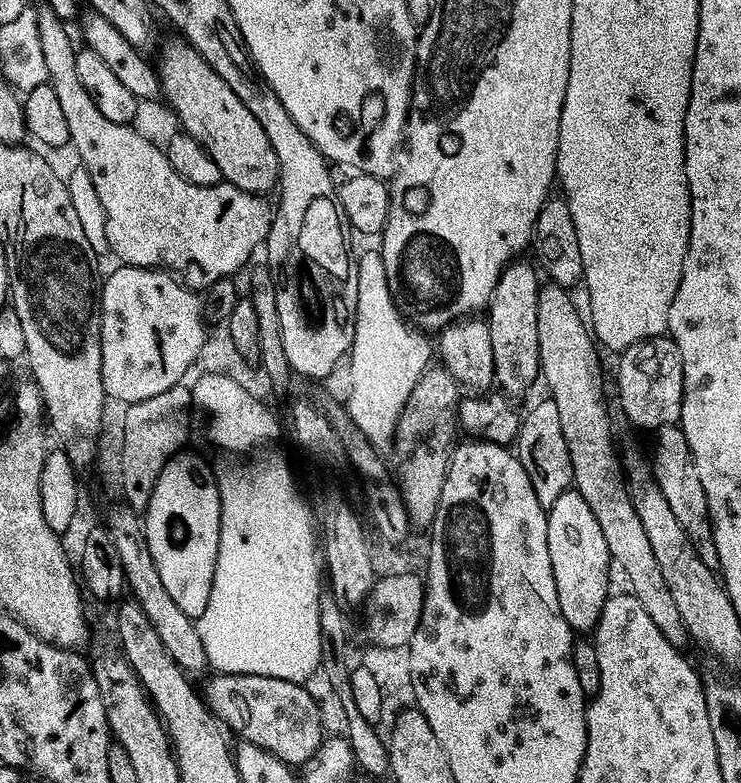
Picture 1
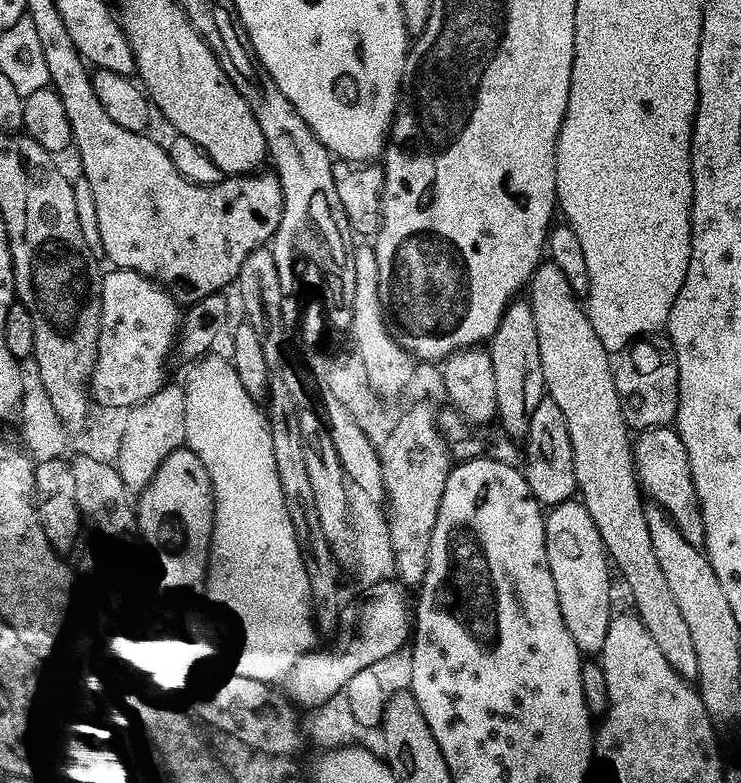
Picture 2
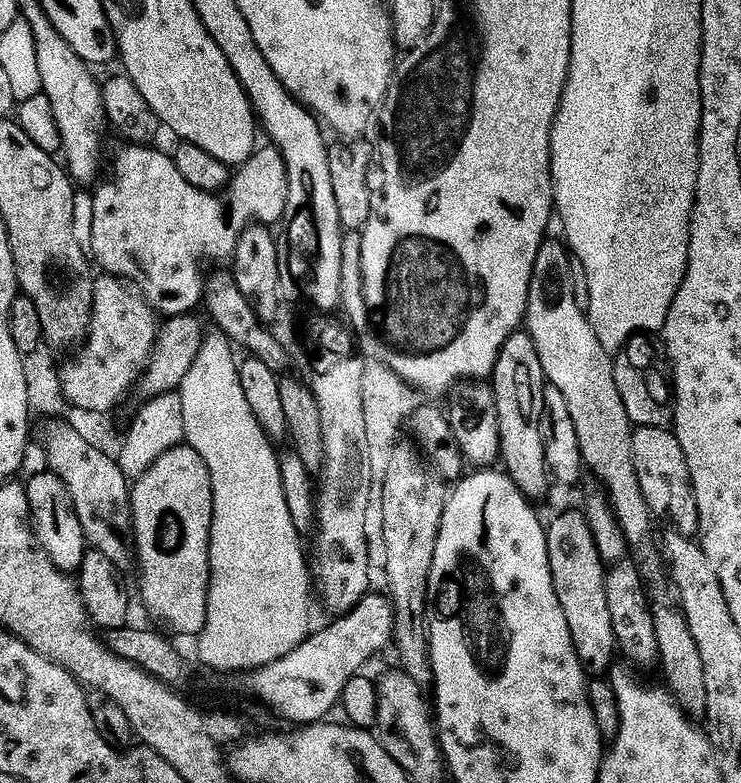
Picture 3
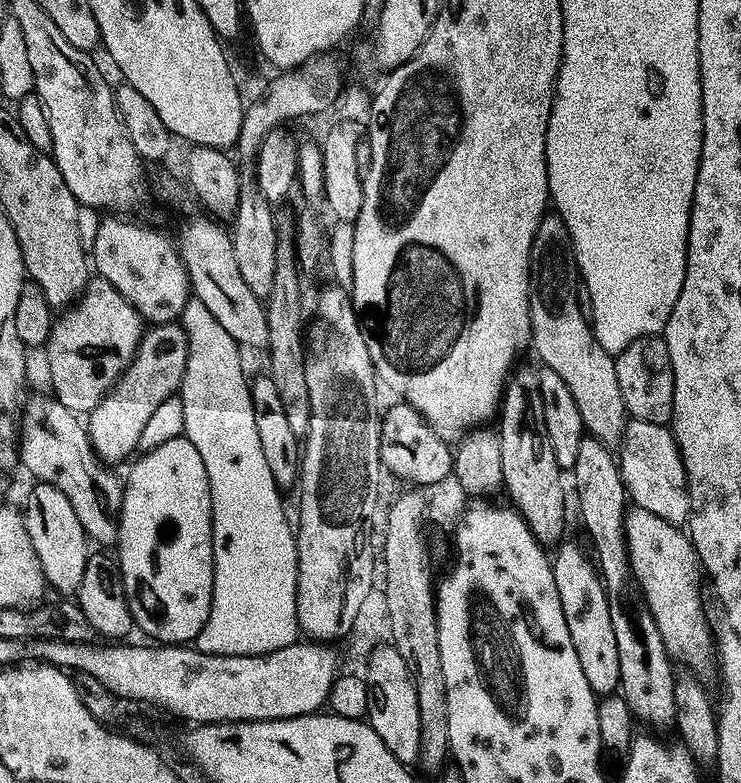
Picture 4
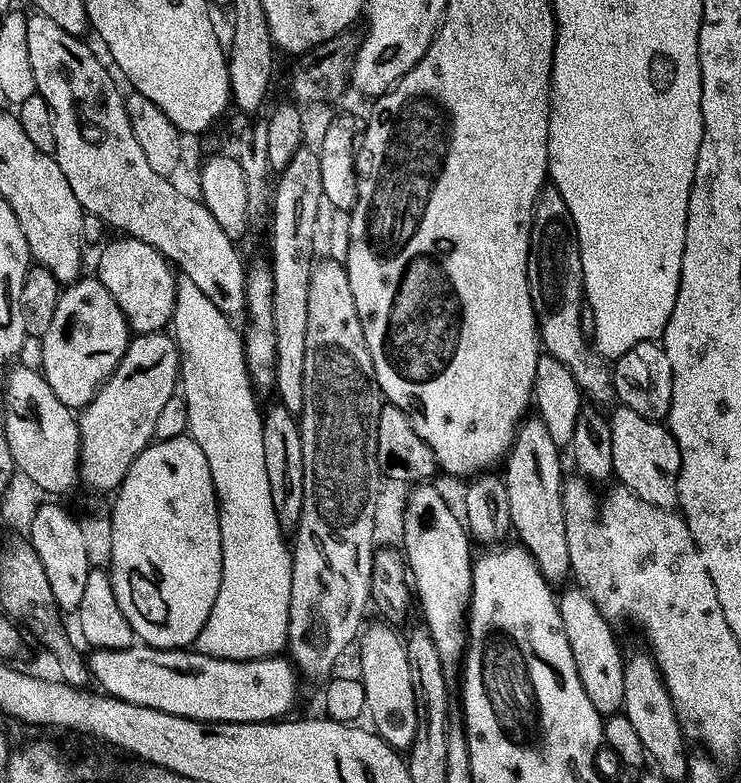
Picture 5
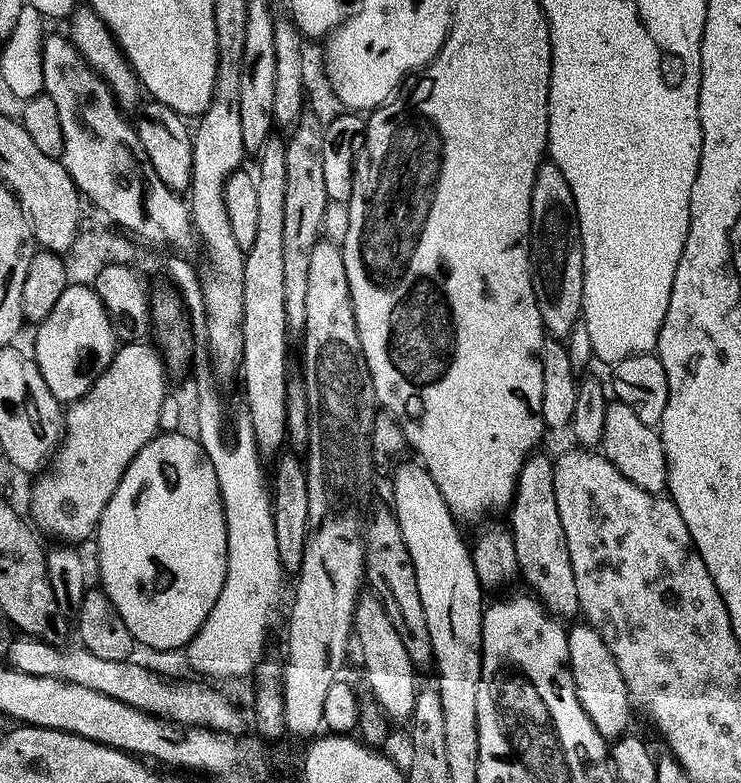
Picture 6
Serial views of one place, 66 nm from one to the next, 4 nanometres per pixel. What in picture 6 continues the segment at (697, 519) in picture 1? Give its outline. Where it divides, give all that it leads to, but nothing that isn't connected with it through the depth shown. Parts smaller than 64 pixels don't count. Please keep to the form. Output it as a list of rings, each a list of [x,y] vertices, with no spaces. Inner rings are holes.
[[[613,399],[605,406],[605,430],[601,438],[602,455],[634,486],[647,492],[663,493],[668,487],[668,459],[660,441],[660,433],[653,425],[641,422],[638,414],[626,402]]]

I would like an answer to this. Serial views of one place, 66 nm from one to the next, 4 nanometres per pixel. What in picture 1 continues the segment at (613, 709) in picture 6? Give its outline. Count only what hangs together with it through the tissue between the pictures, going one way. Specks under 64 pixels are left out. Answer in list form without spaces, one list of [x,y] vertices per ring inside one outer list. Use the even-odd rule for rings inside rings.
[[[574,490],[558,494],[558,502],[554,502],[547,513],[546,542],[550,550],[550,566],[554,570],[554,586],[558,590],[558,606],[562,606],[562,618],[566,618],[573,633],[591,633],[610,595],[608,564],[610,568],[613,559],[606,546],[606,537],[602,535],[598,518],[594,518],[586,498]]]

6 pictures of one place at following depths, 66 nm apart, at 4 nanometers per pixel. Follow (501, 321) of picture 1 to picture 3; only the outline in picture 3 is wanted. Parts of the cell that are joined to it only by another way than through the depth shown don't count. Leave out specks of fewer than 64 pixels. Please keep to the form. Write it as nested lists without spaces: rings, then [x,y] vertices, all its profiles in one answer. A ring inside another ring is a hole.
[[[517,330],[502,342],[502,350],[498,350],[498,358],[492,367],[490,377],[496,421],[500,435],[500,454],[503,471],[518,486],[524,496],[537,498],[550,485],[548,468],[544,465],[544,434],[542,421],[544,418],[544,371],[542,362],[538,362],[538,350],[534,350],[534,342],[526,330]]]

